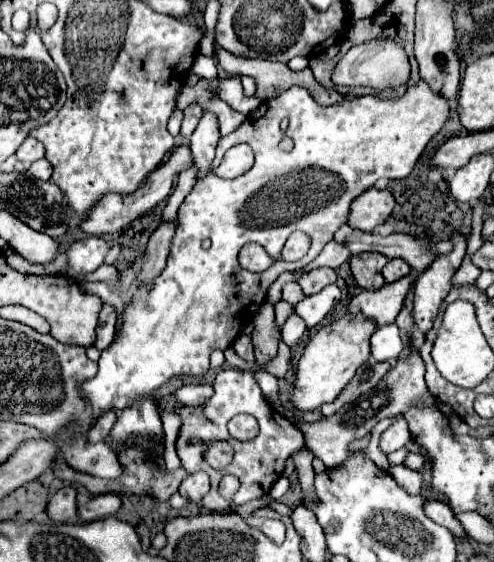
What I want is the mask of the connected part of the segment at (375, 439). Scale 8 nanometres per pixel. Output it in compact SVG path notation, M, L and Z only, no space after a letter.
M389 417L380 420L370 432L370 441L367 448L364 450L364 455L372 460L377 466L384 471L390 468L390 463L387 456L379 449L379 441L382 432L394 422L395 417Z

